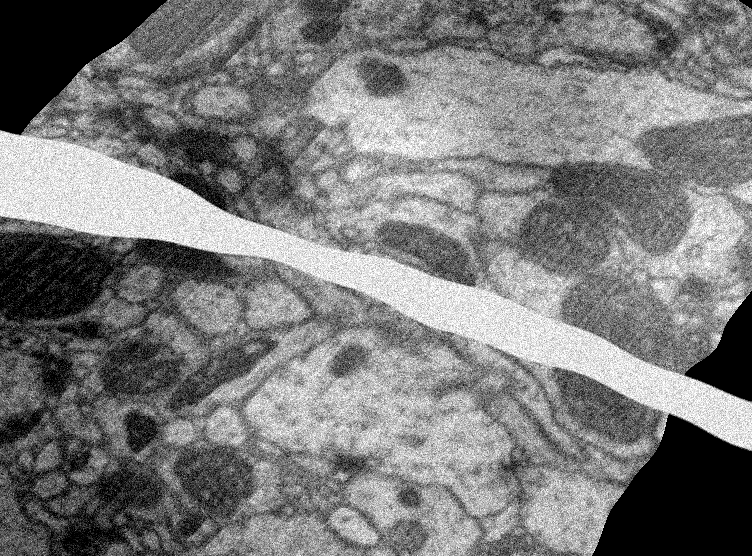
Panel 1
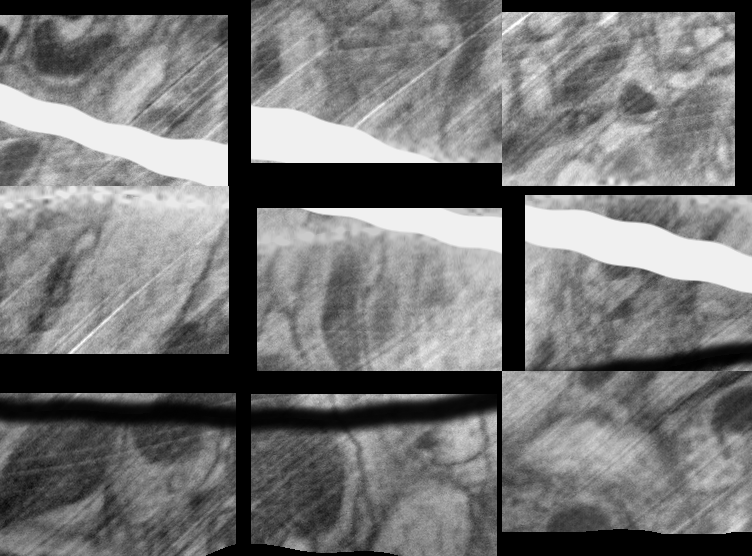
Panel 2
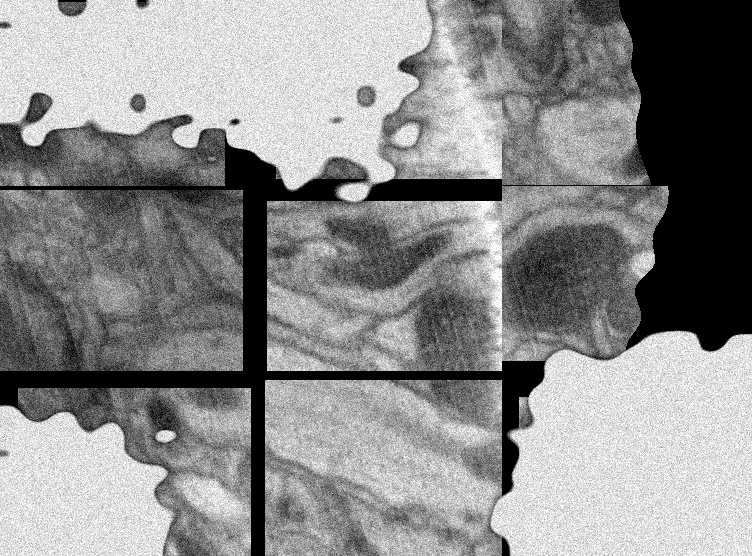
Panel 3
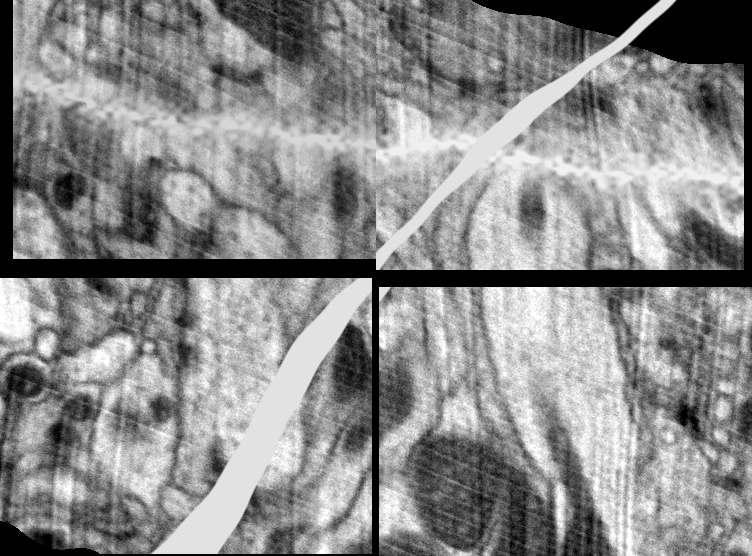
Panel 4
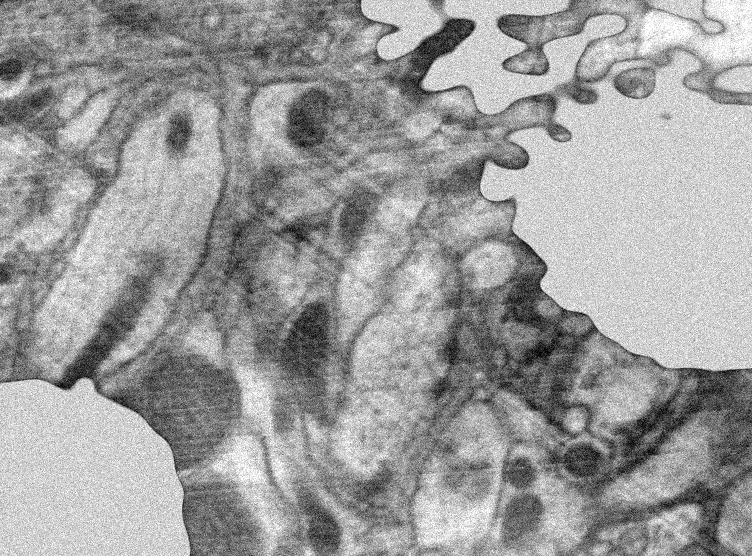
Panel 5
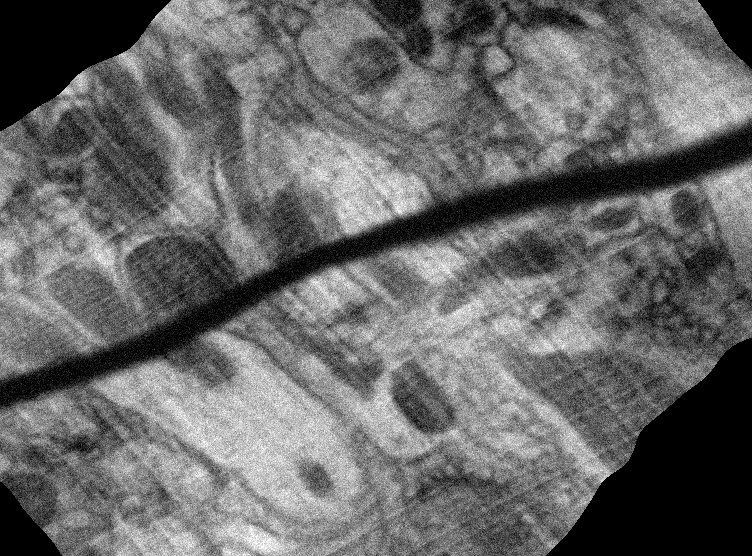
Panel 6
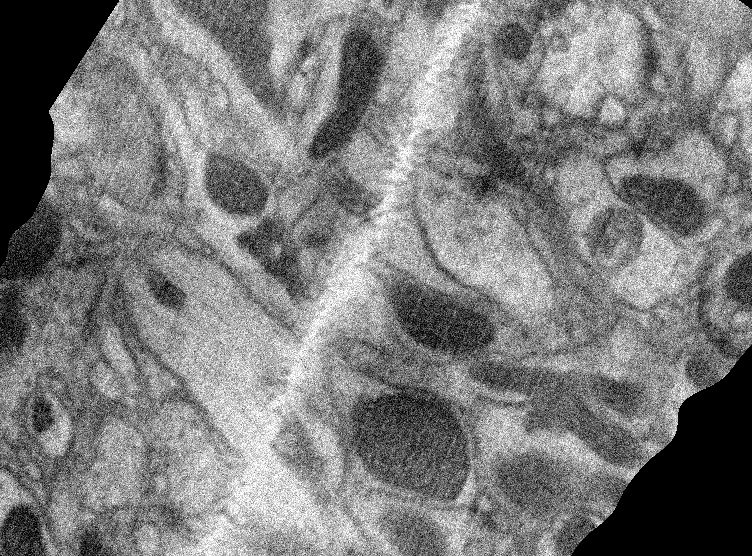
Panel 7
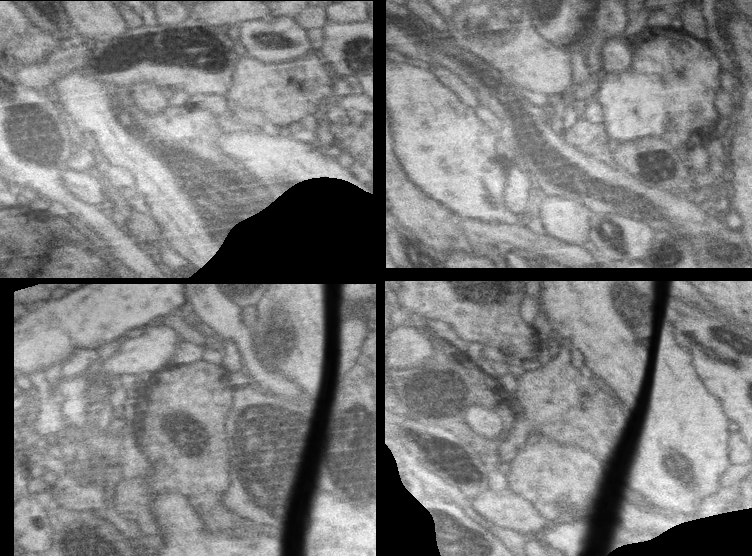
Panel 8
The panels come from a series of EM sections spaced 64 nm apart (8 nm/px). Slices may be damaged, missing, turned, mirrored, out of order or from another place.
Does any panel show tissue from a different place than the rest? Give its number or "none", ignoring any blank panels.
none

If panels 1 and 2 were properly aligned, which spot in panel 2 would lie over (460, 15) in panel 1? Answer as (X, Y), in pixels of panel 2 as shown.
(131, 179)

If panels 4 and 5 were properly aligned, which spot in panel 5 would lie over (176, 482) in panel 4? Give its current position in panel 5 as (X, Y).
(405, 517)

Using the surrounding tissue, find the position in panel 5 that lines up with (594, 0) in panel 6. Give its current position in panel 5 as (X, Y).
(689, 416)

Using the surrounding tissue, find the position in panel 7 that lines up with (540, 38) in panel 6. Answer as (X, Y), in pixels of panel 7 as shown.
(631, 67)

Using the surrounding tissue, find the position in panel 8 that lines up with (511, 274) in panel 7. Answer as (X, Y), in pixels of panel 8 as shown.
(420, 108)

